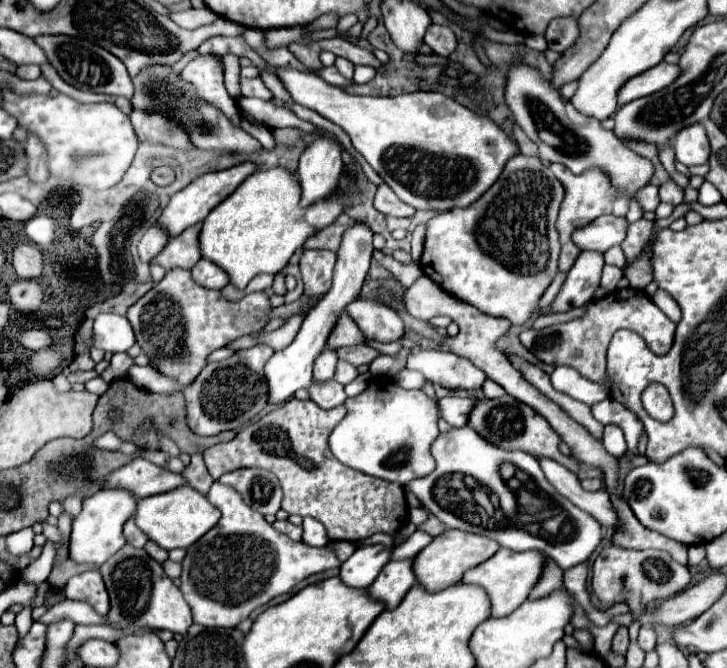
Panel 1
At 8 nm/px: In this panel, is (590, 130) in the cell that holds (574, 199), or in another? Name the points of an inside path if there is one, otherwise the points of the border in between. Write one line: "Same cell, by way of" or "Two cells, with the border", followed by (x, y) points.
Two cells, with the border (550, 163), (564, 164), (564, 167), (567, 167), (576, 175), (586, 172), (589, 168), (599, 167), (606, 173), (611, 184), (617, 189)

